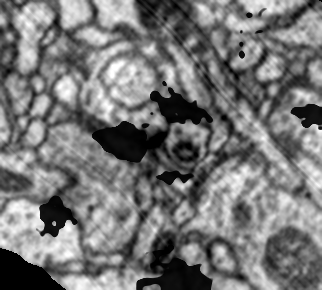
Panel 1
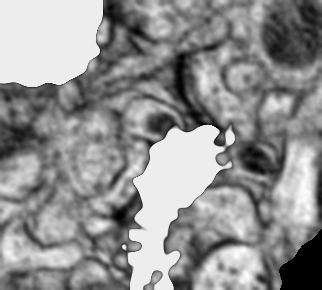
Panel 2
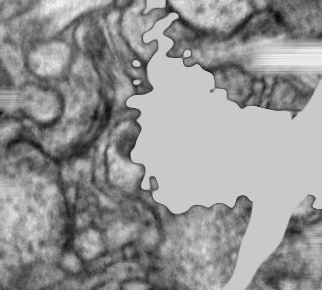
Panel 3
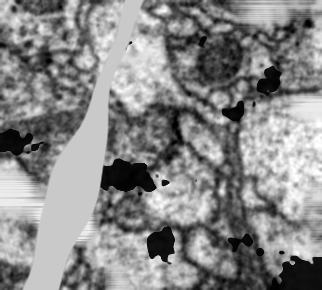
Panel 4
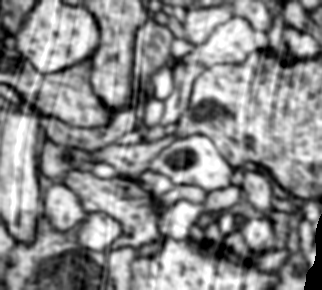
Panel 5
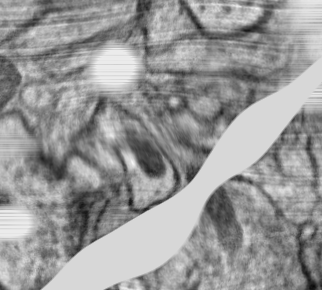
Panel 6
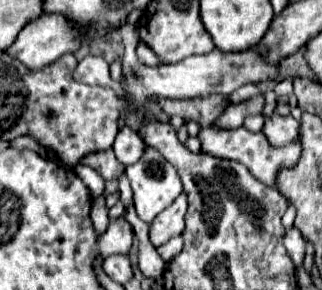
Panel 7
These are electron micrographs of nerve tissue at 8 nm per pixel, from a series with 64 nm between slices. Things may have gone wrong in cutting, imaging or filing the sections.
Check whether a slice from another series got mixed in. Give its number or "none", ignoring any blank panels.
4

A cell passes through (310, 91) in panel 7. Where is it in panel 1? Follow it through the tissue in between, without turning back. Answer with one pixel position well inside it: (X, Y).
(19, 93)

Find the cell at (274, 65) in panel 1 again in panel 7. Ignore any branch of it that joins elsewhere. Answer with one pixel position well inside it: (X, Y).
(119, 268)

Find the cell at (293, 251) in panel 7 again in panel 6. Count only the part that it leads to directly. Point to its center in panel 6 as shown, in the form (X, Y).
(311, 249)

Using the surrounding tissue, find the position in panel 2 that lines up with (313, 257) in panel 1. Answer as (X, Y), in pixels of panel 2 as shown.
(295, 14)

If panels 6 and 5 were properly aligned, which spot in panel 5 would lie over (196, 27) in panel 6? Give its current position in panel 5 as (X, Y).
(83, 63)

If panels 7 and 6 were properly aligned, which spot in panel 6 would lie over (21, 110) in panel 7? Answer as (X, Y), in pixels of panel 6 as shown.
(9, 92)

